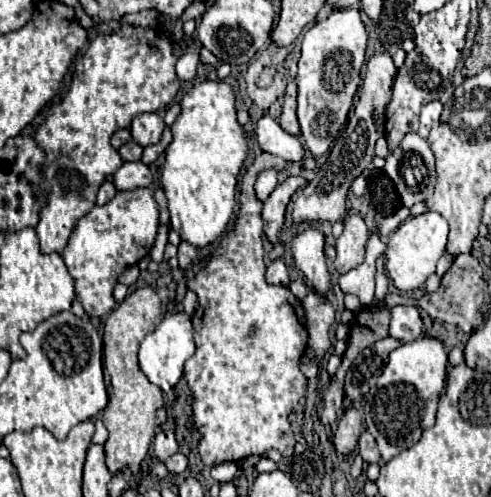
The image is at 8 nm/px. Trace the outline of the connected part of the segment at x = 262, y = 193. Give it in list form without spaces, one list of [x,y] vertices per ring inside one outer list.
[[[274,169],[262,171],[254,185],[257,198],[267,198],[278,185],[278,172]]]

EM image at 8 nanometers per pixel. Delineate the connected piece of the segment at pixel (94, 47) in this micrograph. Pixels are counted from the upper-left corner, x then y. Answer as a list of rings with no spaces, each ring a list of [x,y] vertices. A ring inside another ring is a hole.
[[[122,25],[122,29],[114,35],[98,35],[90,45],[88,49],[74,61],[74,73],[72,73],[72,83],[70,83],[70,89],[66,93],[66,97],[58,103],[58,105],[52,105],[50,111],[48,111],[48,117],[44,121],[44,125],[34,133],[34,139],[36,143],[46,151],[46,163],[42,165],[42,177],[44,177],[44,183],[42,183],[42,191],[46,191],[48,195],[48,203],[46,207],[42,209],[42,215],[40,215],[40,223],[36,227],[36,233],[38,233],[38,239],[40,239],[40,251],[42,253],[62,253],[74,227],[76,227],[76,221],[80,217],[84,217],[86,213],[92,211],[92,207],[96,205],[96,193],[98,193],[98,187],[104,183],[104,179],[108,175],[112,175],[120,165],[122,165],[122,159],[120,155],[116,153],[116,149],[110,145],[110,137],[114,131],[118,129],[124,129],[124,127],[130,127],[132,119],[140,113],[146,113],[146,111],[164,111],[176,97],[178,89],[180,89],[180,81],[176,77],[176,71],[174,71],[174,63],[176,63],[176,55],[174,55],[174,41],[168,33],[162,33],[162,31],[152,31],[152,29],[142,29],[142,27],[132,27],[132,25]]]

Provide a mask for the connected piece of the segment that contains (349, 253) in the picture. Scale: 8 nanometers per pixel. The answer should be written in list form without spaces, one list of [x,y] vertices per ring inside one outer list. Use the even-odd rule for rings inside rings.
[[[358,213],[348,215],[344,219],[344,231],[336,239],[338,255],[334,259],[334,267],[338,273],[346,273],[364,261],[366,241],[368,241],[368,227],[364,219]]]

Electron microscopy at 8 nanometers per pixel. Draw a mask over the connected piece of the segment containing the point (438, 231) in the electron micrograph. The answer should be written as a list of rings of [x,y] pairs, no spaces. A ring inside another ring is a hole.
[[[426,211],[416,217],[408,217],[390,237],[386,249],[386,271],[388,277],[400,291],[420,289],[426,279],[436,271],[436,263],[446,249],[448,223],[436,211]]]

